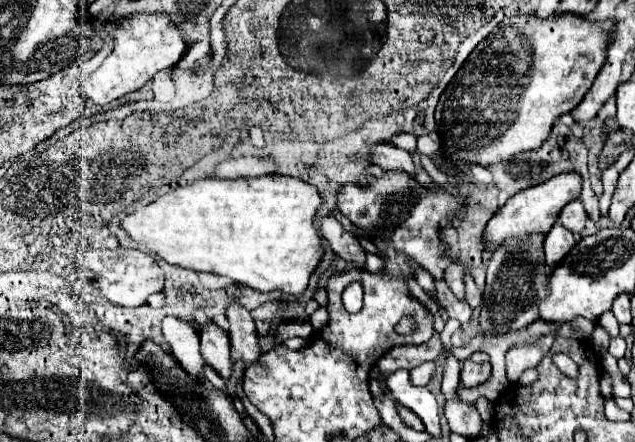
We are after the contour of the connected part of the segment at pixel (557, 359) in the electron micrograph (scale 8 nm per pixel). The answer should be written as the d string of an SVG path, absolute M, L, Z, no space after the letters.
M558 353L553 356L553 362L565 375L572 378L578 375L578 366L568 355Z

